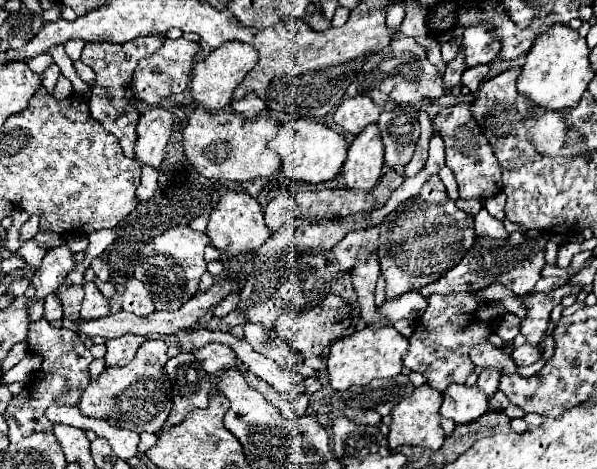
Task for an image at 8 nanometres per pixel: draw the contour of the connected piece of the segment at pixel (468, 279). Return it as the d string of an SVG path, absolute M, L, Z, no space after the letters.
M514 231L506 241L490 239L490 237L476 237L472 249L462 257L458 265L454 265L444 277L426 285L420 293L424 297L432 293L458 293L458 291L478 291L492 283L502 283L516 295L526 295L534 289L536 281L542 277L542 269L546 265L544 251L546 251L548 235L530 237L522 231Z

